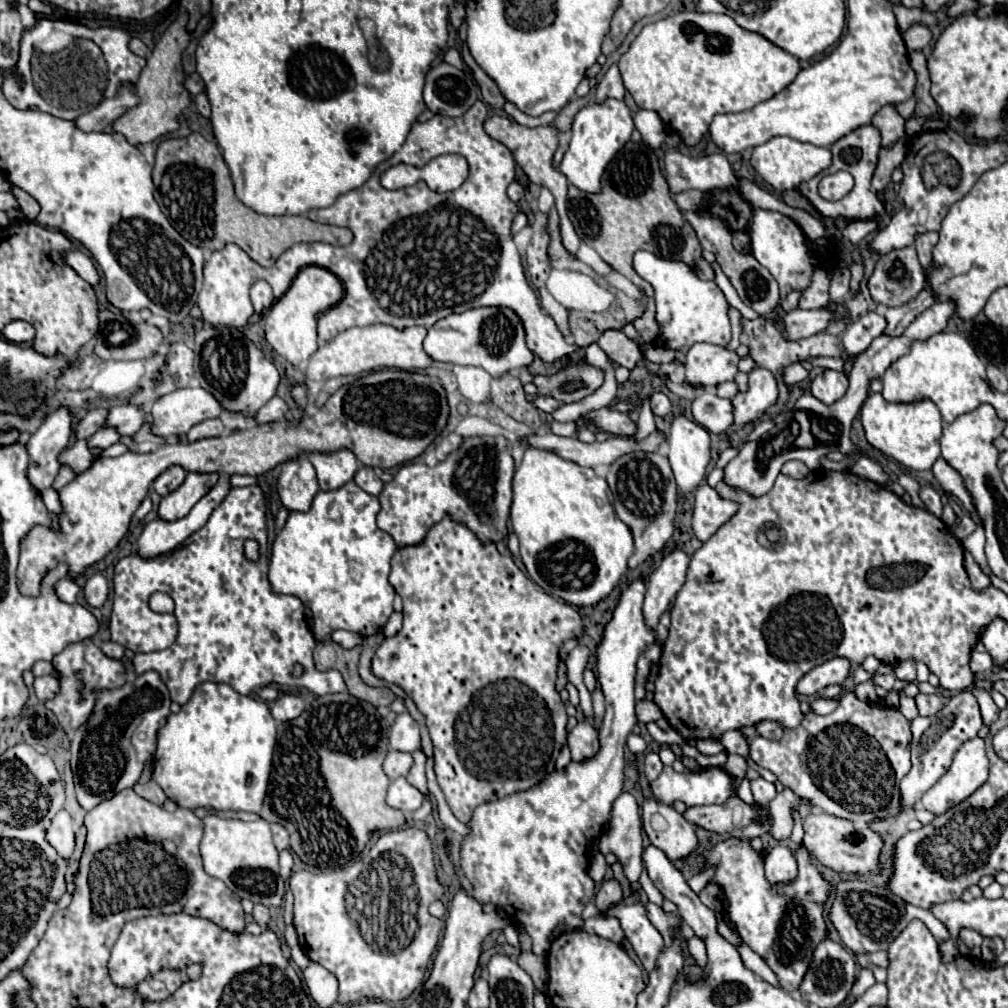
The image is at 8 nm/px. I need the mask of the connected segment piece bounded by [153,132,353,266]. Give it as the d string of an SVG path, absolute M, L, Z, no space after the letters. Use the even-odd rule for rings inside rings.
M197 132L185 138L167 138L157 146L153 182L155 200L173 228L191 244L211 252L233 242L241 246L257 264L271 266L297 242L329 242L347 246L353 240L349 228L315 224L303 216L263 216L247 208L233 192L229 168L223 162L219 148Z

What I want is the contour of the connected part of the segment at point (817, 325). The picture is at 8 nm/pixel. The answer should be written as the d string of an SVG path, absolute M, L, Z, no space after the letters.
M817 308L817 310L791 310L783 318L783 334L787 340L801 340L813 334L823 332L833 322L831 308Z

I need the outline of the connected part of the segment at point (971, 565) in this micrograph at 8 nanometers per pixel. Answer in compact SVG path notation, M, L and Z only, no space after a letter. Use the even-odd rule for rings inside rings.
M965 552L965 558L963 558L963 566L967 570L967 576L969 576L969 582L971 582L971 588L975 588L975 592L981 592L989 586L989 578L979 570L979 566L975 564L973 556L969 552Z

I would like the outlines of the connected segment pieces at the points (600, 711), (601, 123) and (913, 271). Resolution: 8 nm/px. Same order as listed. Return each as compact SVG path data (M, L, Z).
M599 688L593 692L593 712L595 712L595 720L603 720L605 698L603 698L603 692Z
M607 98L601 104L583 106L573 118L569 150L565 152L559 170L579 190L599 192L601 190L601 176L605 172L605 166L613 160L617 150L621 150L623 144L629 140L633 128L635 128L633 118L631 118L629 108L627 108L627 104L623 100Z
M907 246L881 256L869 278L869 290L873 300L885 306L903 306L907 300L913 300L923 290L915 248Z

